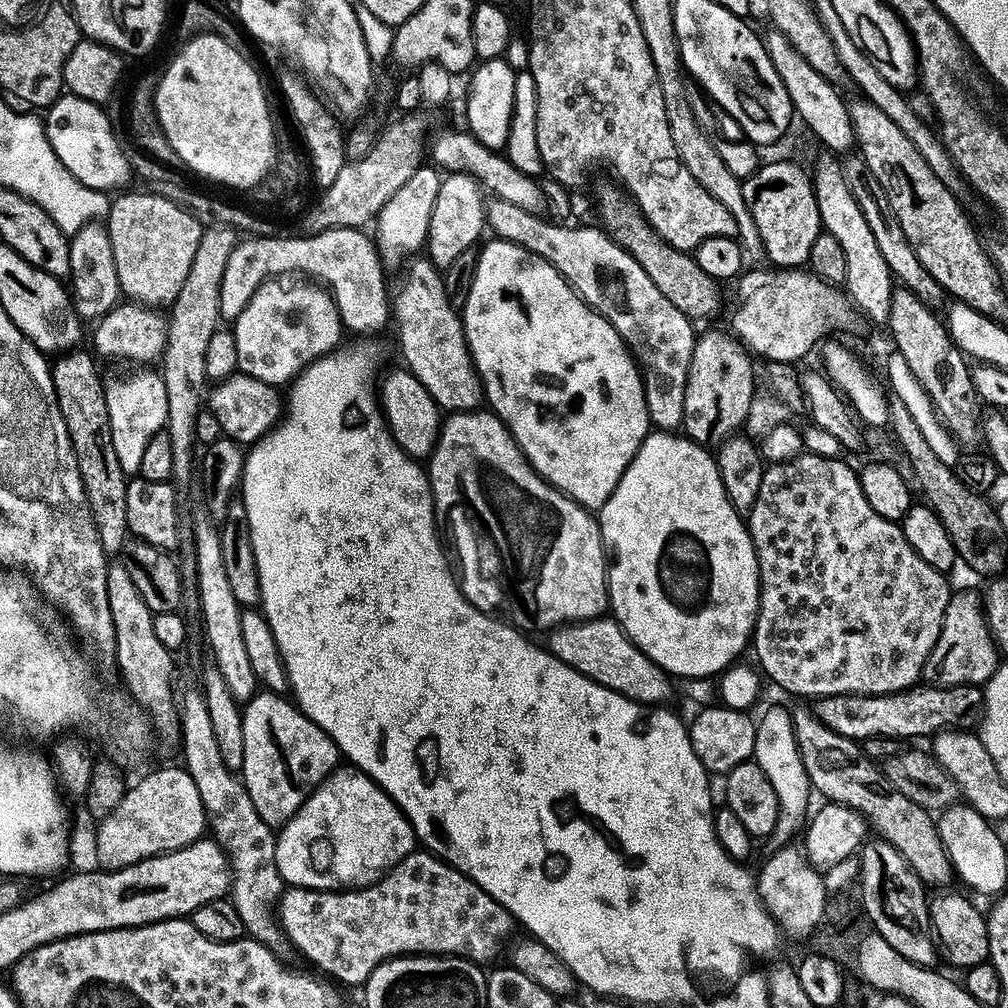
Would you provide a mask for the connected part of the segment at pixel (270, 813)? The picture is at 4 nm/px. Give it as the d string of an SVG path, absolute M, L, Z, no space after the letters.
M261 691L243 709L246 758L242 779L250 798L272 829L285 828L302 806L341 767L340 747L291 699Z

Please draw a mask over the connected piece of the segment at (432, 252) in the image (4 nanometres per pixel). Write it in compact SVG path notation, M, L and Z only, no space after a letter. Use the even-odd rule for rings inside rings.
M448 174L443 177L438 202L432 211L432 225L428 231L427 255L441 270L450 269L464 254L481 243L480 235L489 227L490 208L484 205L485 189L473 176Z

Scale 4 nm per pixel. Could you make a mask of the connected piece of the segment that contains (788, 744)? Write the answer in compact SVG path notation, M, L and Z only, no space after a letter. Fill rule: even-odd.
M772 706L765 712L763 718L759 719L753 759L772 784L779 800L779 818L774 832L768 840L768 843L770 843L769 849L776 851L789 847L793 843L792 837L798 832L800 834L805 827L809 815L810 796L814 794L812 782L809 780L809 772L798 746L790 708Z

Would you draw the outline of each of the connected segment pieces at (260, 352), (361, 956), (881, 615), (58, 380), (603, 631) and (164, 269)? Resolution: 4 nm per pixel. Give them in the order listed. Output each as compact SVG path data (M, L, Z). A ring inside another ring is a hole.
M272 278L261 285L255 295L249 299L245 312L234 321L234 328L236 328L234 341L239 371L258 382L266 382L273 386L291 385L309 364L337 351L342 344L340 335L345 335L346 332L344 325L340 323L340 311L336 309L335 299L326 294L323 287L315 288L312 285L315 283L312 282L283 283L286 283L283 279Z
M417 850L377 884L359 890L315 892L289 887L280 897L278 923L289 945L293 944L310 963L321 968L325 977L333 976L344 984L367 984L370 974L387 960L402 956L460 956L473 964L488 966L500 956L508 935L514 929L509 912L490 898L466 874L452 868L427 850Z
M801 454L791 460L773 463L765 471L762 490L758 490L758 502L754 502L746 520L760 563L760 616L756 620L754 633L755 663L767 679L769 676L782 691L792 696L888 696L892 692L905 692L908 688L917 687L934 646L938 646L938 638L946 622L946 610L954 595L954 588L948 585L949 577L934 570L930 562L918 558L914 546L906 542L906 534L899 523L875 512L863 492L857 469L842 461L831 456Z
M84 351L61 355L51 365L52 381L58 394L62 418L66 418L66 430L70 434L74 454L78 458L78 470L82 470L82 482L86 486L86 498L94 514L94 524L98 526L98 538L102 538L106 554L116 558L125 551L130 541L126 514L126 490L130 478L123 472L117 451L114 450L110 410L107 409L105 396L106 384L100 381L100 372L92 361L93 353Z
M615 619L587 620L584 624L560 626L546 643L547 651L566 666L578 670L586 678L622 694L636 704L664 706L674 696L674 680L649 658L624 632Z
M136 192L111 202L106 213L106 231L113 244L121 293L149 310L164 310L175 303L186 286L205 229L200 228L197 217L174 206L174 202L166 202L166 198L155 194L147 195Z

